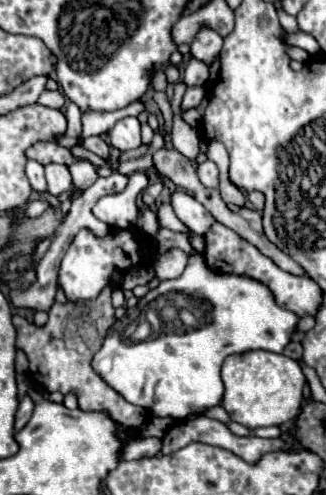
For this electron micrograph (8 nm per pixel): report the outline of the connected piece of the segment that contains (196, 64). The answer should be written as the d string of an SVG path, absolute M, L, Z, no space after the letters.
M191 57L189 63L185 65L185 71L183 71L183 81L185 81L185 85L189 85L189 87L191 87L191 85L203 85L203 83L207 81L207 77L209 77L209 67L207 67L207 63Z

